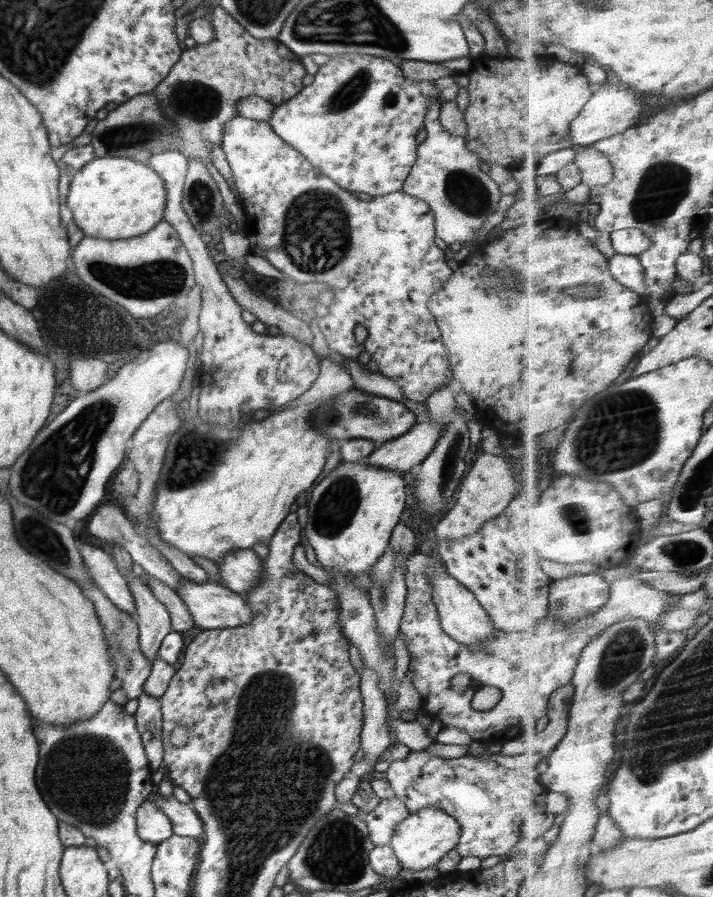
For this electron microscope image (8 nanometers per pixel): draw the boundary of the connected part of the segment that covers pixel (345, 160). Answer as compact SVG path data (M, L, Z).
M334 54L328 62L319 66L310 86L302 87L284 104L273 106L268 123L284 142L344 190L382 196L403 190L404 181L416 162L416 135L424 127L430 102L443 102L434 80L408 79L398 62L385 58L366 54Z

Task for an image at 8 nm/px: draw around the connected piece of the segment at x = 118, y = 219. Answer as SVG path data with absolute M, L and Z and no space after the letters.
M94 157L73 174L67 205L72 210L73 221L86 237L132 238L146 234L163 220L166 187L147 163L128 157Z

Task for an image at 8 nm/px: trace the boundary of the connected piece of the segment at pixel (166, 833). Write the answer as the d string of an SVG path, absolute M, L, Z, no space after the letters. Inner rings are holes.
M148 798L138 807L136 813L137 834L145 842L158 844L173 836L172 821Z

